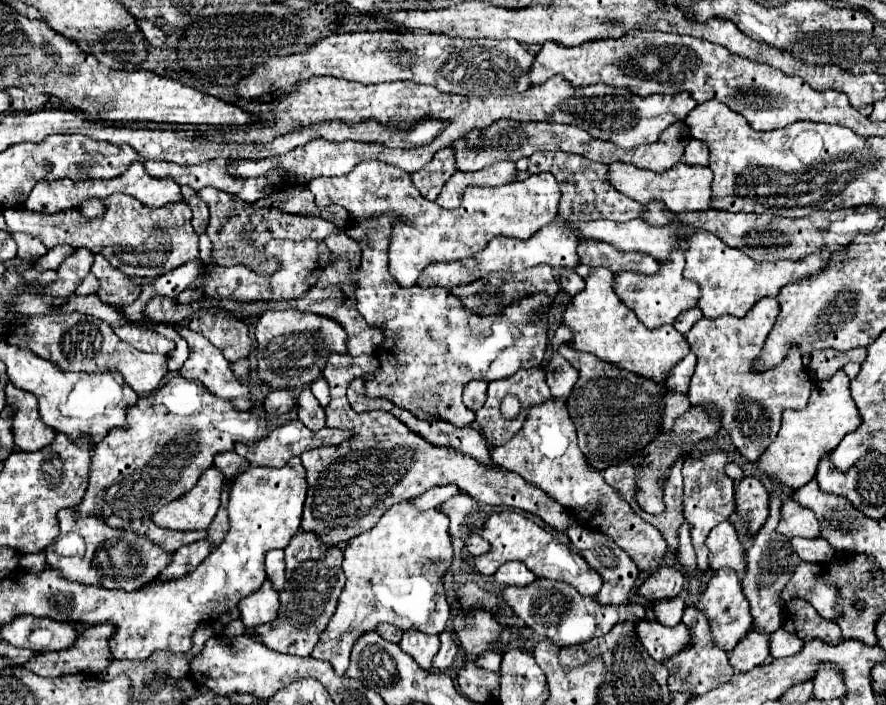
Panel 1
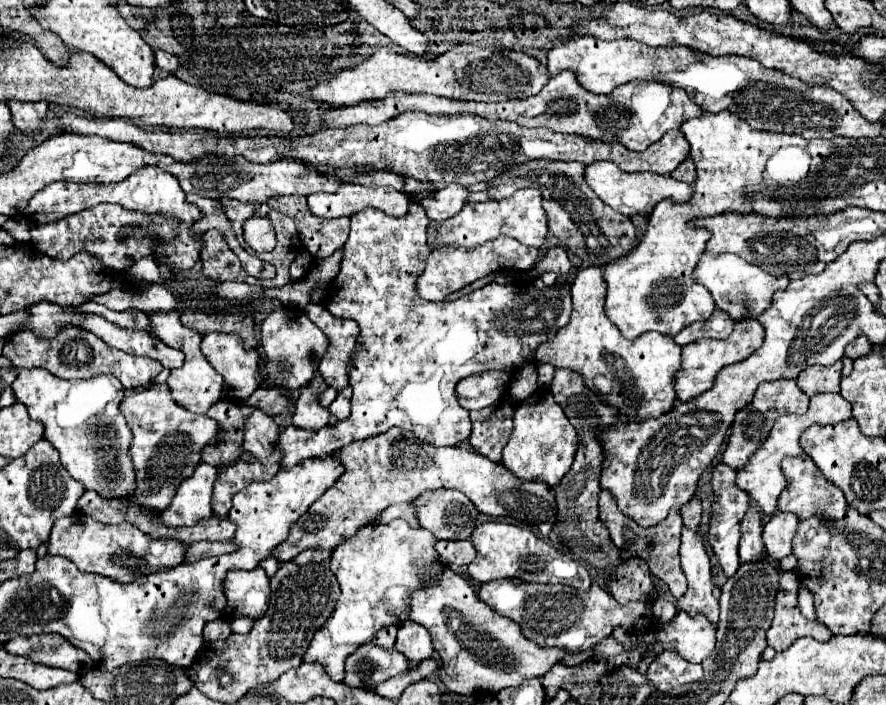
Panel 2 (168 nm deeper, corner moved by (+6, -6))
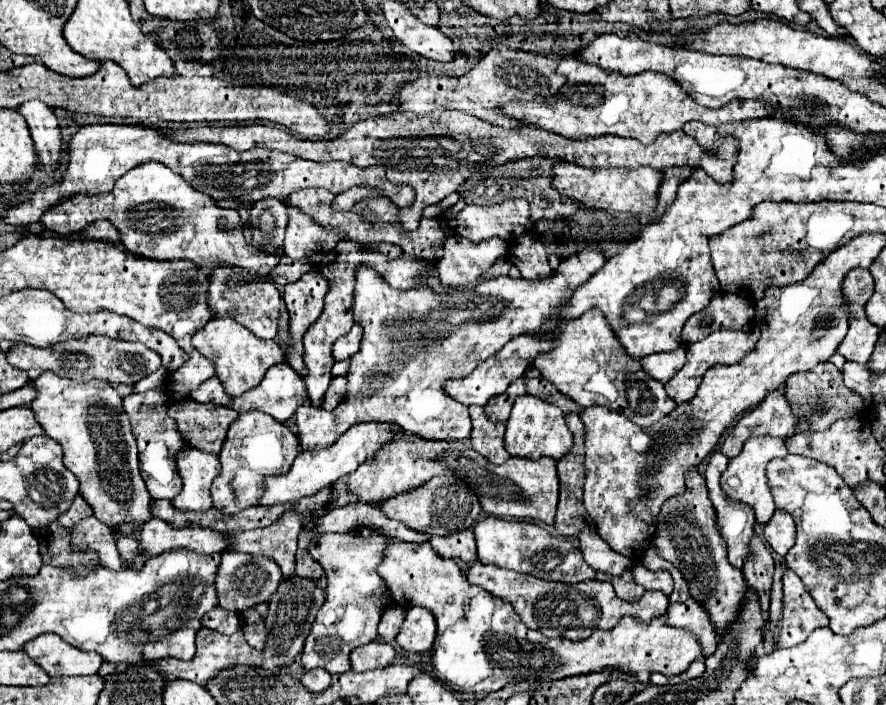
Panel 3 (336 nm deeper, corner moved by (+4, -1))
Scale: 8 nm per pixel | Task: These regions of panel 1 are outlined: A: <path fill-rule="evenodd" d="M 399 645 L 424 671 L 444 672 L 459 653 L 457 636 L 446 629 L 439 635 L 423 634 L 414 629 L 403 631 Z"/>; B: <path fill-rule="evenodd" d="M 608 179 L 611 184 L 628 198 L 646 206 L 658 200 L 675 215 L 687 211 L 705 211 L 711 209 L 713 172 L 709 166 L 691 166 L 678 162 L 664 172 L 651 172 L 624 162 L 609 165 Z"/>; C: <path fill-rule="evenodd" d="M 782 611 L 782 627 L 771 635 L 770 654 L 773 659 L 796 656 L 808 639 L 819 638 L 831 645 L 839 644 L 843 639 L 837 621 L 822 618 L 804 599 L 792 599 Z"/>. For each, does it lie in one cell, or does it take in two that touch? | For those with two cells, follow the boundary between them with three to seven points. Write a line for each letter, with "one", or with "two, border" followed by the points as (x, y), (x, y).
A: two, border (439, 635), (439, 647), (432, 658), (432, 667), (434, 669)
B: one
C: two, border (782, 627), (794, 633), (805, 640)

